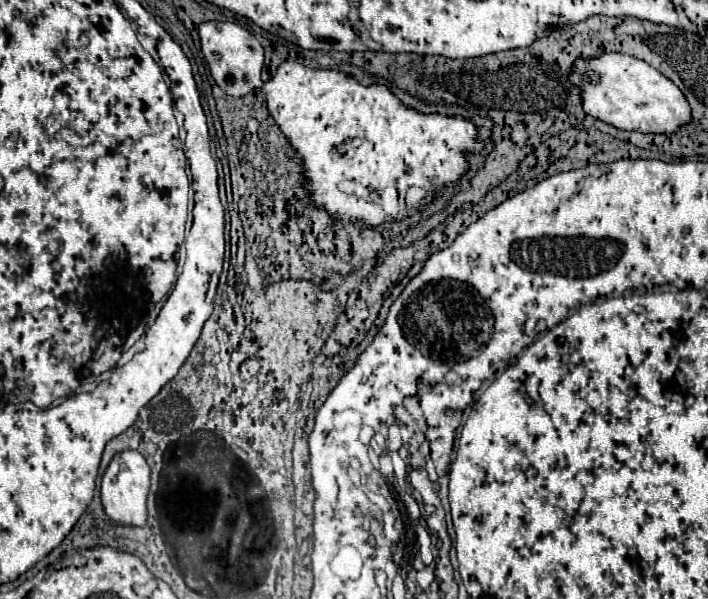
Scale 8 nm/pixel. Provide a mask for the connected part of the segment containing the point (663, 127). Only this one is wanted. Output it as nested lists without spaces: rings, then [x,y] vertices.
[[[604,53],[592,61],[578,59],[574,63],[570,81],[582,89],[584,111],[594,119],[600,119],[618,129],[672,135],[682,125],[690,123],[690,105],[682,91],[660,71],[636,57],[622,53]]]

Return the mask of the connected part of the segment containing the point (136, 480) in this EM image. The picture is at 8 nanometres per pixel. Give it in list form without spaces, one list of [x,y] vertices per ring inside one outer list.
[[[132,449],[114,455],[114,459],[110,461],[108,469],[102,475],[100,495],[102,495],[104,511],[108,513],[108,517],[114,523],[136,525],[136,527],[146,525],[146,519],[148,519],[148,511],[146,511],[148,487],[150,487],[150,467],[148,467],[144,455],[140,455],[138,451],[132,451]]]

